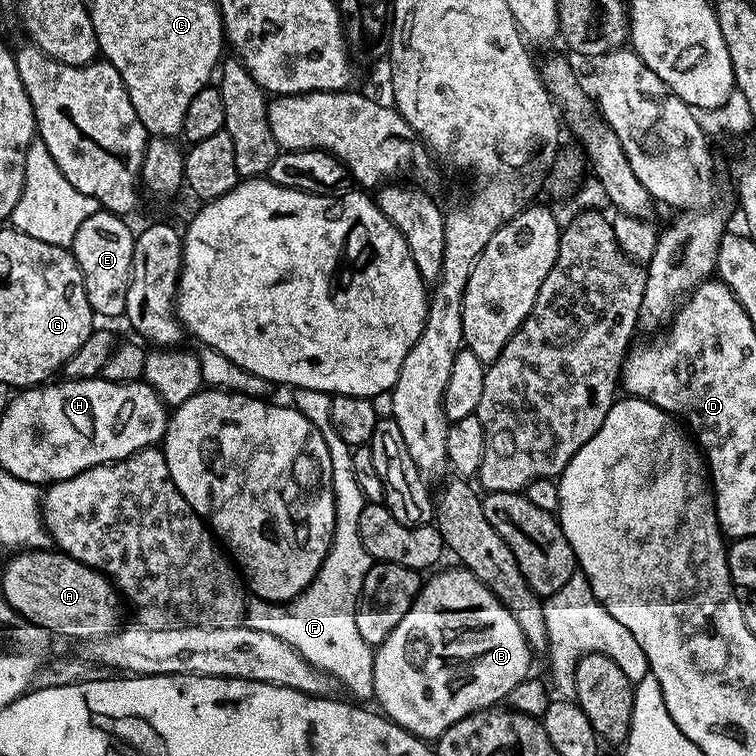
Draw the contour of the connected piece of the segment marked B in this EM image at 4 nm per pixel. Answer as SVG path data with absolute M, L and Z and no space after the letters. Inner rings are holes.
M455 567L448 568L445 572L437 571L432 574L437 574L437 576L432 576L429 580L427 577L421 583L420 593L416 595L416 600L410 606L410 610L406 610L402 622L398 622L398 626L394 626L394 630L390 630L388 637L378 645L374 652L374 690L376 691L374 700L375 703L380 703L379 711L395 724L402 726L407 732L411 732L413 736L418 736L425 742L439 740L443 732L450 730L450 726L454 726L454 722L475 712L483 712L486 708L495 708L501 702L507 701L510 690L514 690L514 686L518 686L518 682L529 679L531 672L528 671L532 668L534 649L526 642L522 629L518 627L518 622L514 622L514 614L510 614L510 610L506 610L506 606L502 606L499 598L485 584L478 582L478 578L474 578L474 574L470 574L467 568Z

